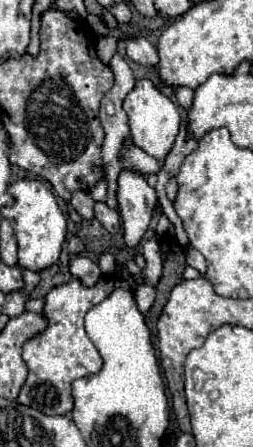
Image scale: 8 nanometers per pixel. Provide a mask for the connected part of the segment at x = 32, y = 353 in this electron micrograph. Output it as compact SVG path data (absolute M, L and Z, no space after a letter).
M110 275L102 277L92 287L84 287L78 279L72 279L70 283L54 287L46 295L44 315L48 319L48 327L40 335L26 341L22 351L22 359L28 365L28 379L18 395L20 405L40 409L46 415L68 415L74 409L72 383L102 369L102 357L84 329L84 315L112 293L114 283L116 279Z

